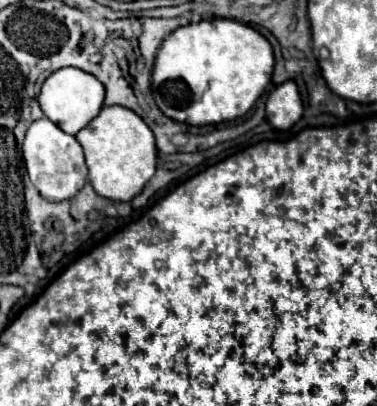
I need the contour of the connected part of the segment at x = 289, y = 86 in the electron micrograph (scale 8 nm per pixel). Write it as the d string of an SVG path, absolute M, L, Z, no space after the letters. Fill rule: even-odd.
M294 81L278 85L266 101L266 117L276 129L290 129L302 117L302 99Z

